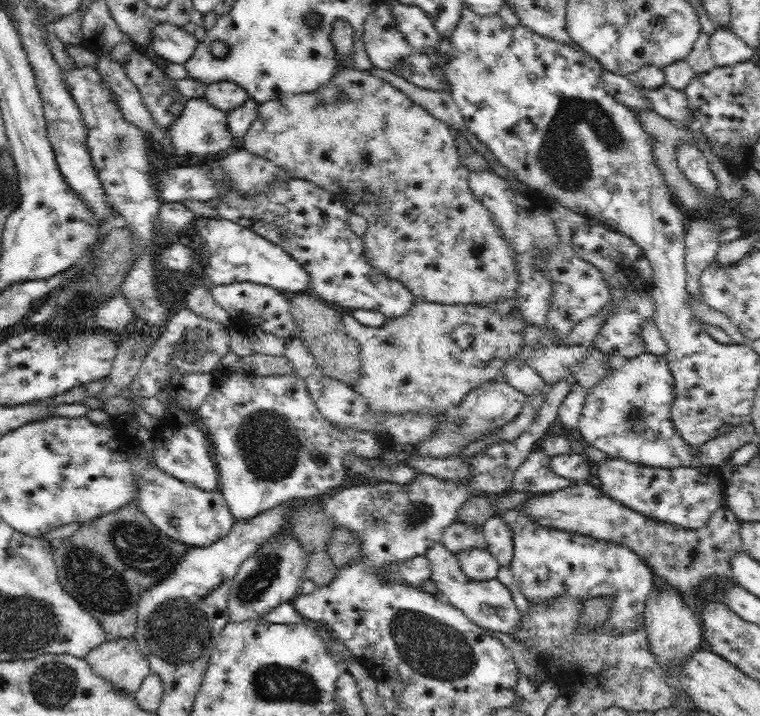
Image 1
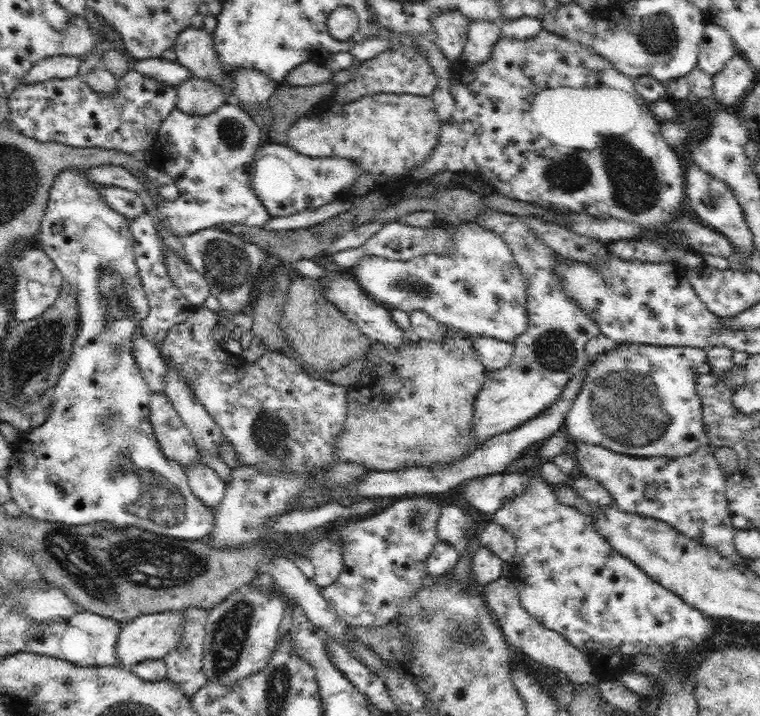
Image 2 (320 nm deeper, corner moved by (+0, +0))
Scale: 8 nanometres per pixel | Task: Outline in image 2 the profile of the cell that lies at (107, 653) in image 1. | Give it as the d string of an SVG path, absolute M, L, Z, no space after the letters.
M180 611L143 614L123 623L116 642L116 657L120 666L130 668L143 660L163 659L182 640L182 628L184 623Z

